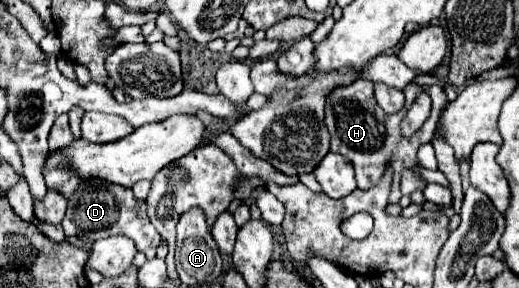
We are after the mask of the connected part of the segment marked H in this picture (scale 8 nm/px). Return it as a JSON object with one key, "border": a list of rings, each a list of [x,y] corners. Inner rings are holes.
{"border":[[[358,79],[350,87],[336,89],[326,99],[326,127],[328,127],[330,137],[332,137],[330,149],[334,153],[342,153],[344,157],[350,159],[350,163],[356,169],[356,181],[358,181],[360,189],[370,189],[372,185],[378,183],[378,179],[382,177],[382,173],[386,169],[386,161],[392,155],[394,183],[392,183],[390,203],[398,203],[400,201],[400,197],[402,197],[402,193],[400,193],[400,173],[404,169],[414,169],[414,167],[420,165],[418,157],[416,157],[418,147],[432,139],[432,135],[436,131],[436,125],[438,125],[440,111],[446,105],[446,95],[444,95],[444,89],[440,85],[416,85],[416,83],[410,83],[403,89],[403,93],[405,95],[404,109],[400,109],[394,115],[382,113],[382,109],[378,107],[378,103],[374,101],[374,95],[372,95],[372,81],[368,81],[368,79]],[[422,91],[430,93],[430,97],[432,97],[432,113],[426,119],[424,127],[416,133],[414,139],[404,139],[402,133],[400,133],[400,121],[402,121],[404,113],[412,105],[414,97],[418,97],[418,93],[422,93]]]}

